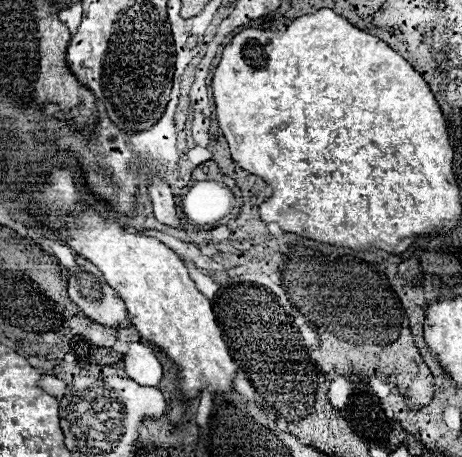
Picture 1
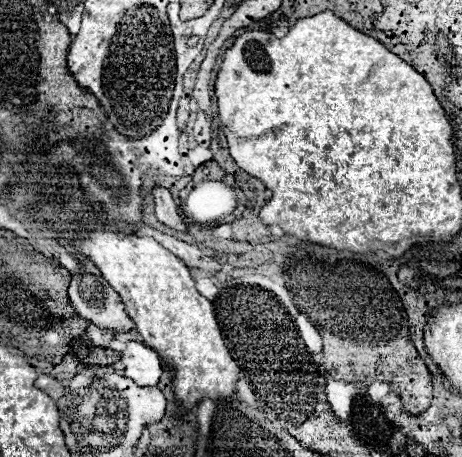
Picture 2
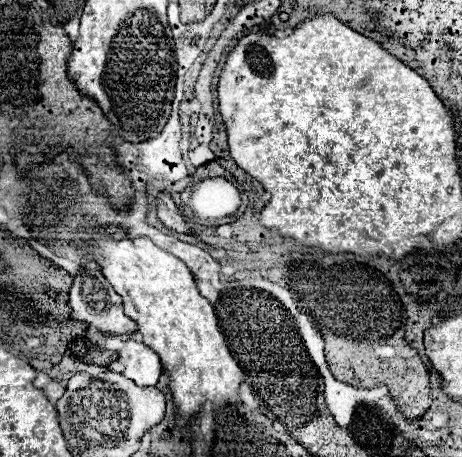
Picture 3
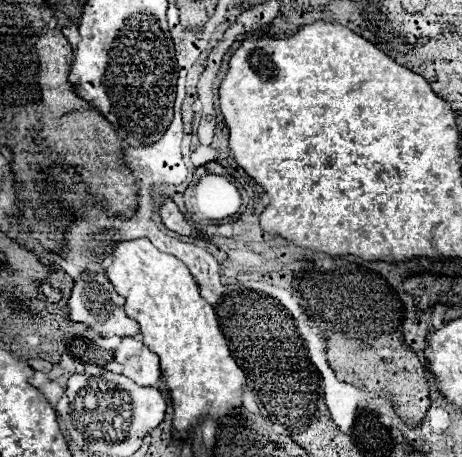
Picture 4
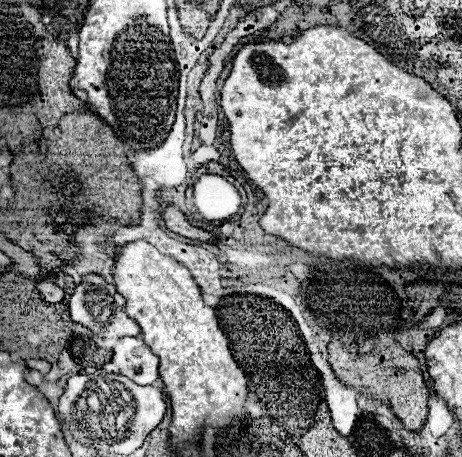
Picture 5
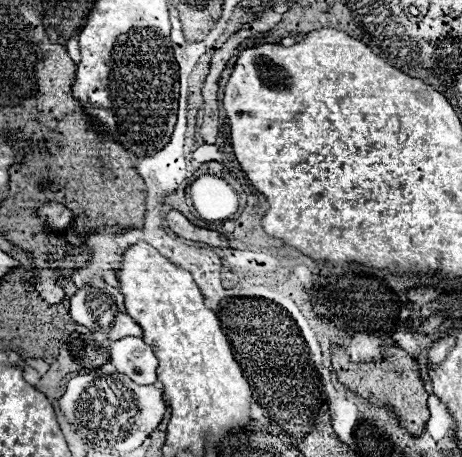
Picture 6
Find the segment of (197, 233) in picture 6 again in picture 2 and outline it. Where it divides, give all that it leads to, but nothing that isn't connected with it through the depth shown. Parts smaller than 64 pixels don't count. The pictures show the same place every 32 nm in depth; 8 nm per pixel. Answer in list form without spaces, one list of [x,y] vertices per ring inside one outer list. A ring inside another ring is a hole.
[[[156,186],[152,188],[152,198],[154,198],[154,210],[156,210],[156,218],[166,224],[168,228],[174,228],[174,230],[186,230],[186,224],[182,222],[182,218],[178,216],[178,210],[176,210],[176,204],[172,200],[172,194],[168,188],[164,186]]]

